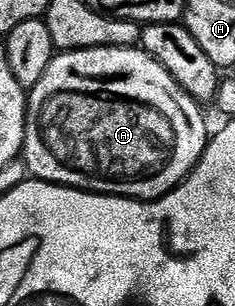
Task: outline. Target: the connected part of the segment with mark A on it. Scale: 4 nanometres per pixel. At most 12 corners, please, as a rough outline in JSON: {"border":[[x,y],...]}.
{"border":[[140,47],[71,49],[27,93],[30,178],[156,201],[202,106]]}

